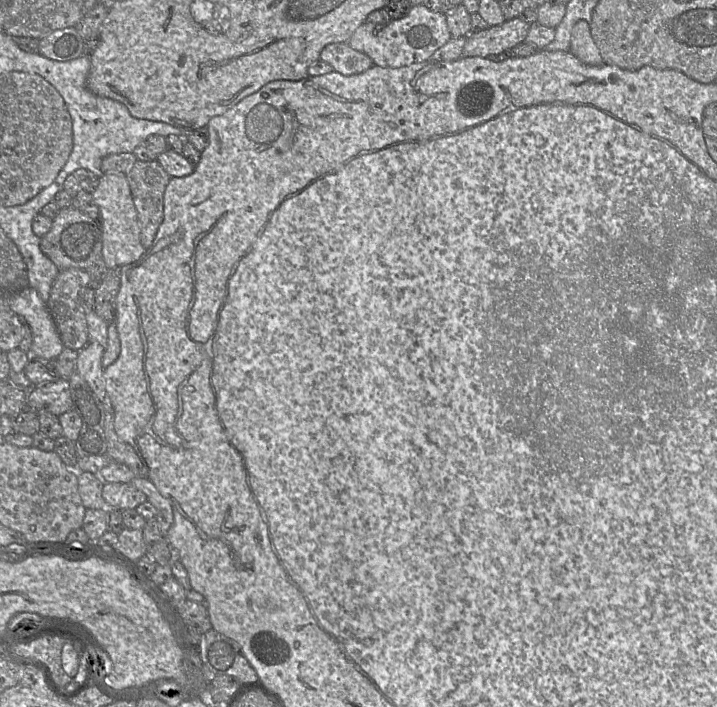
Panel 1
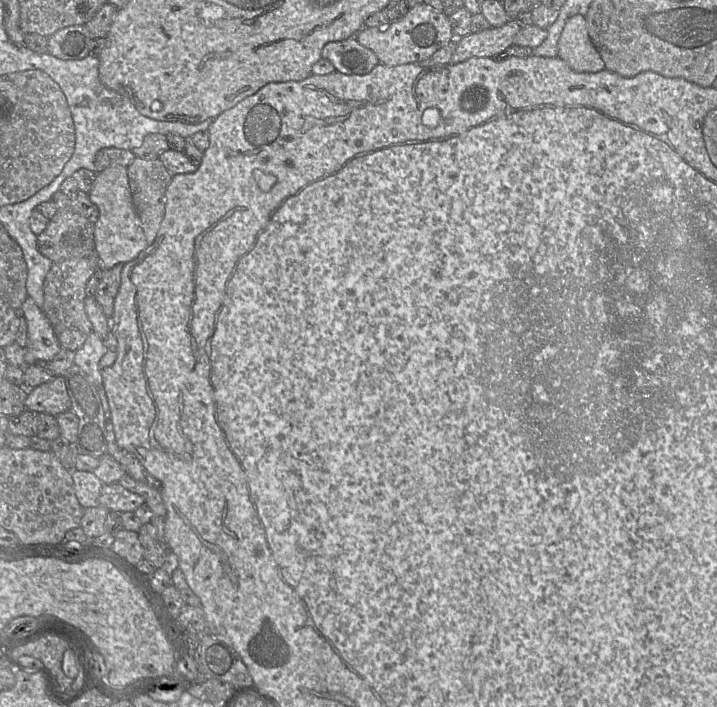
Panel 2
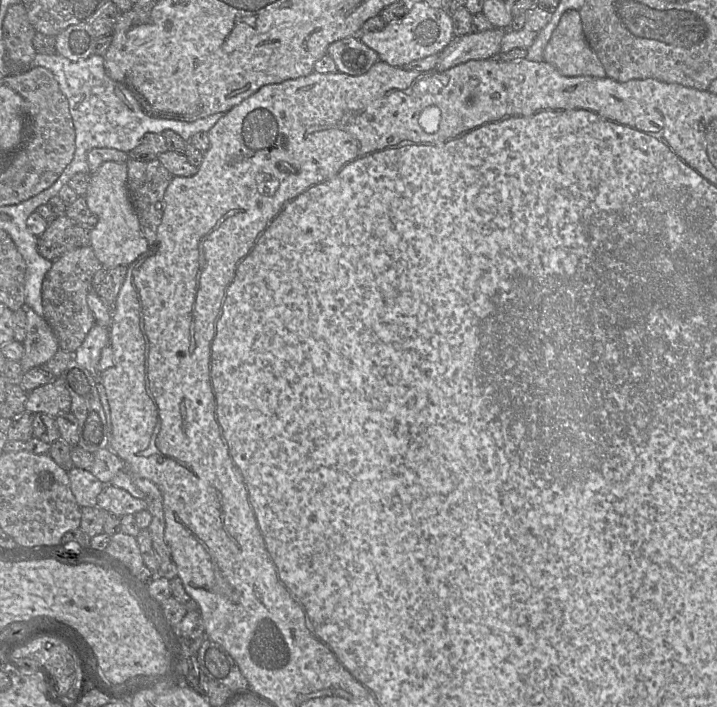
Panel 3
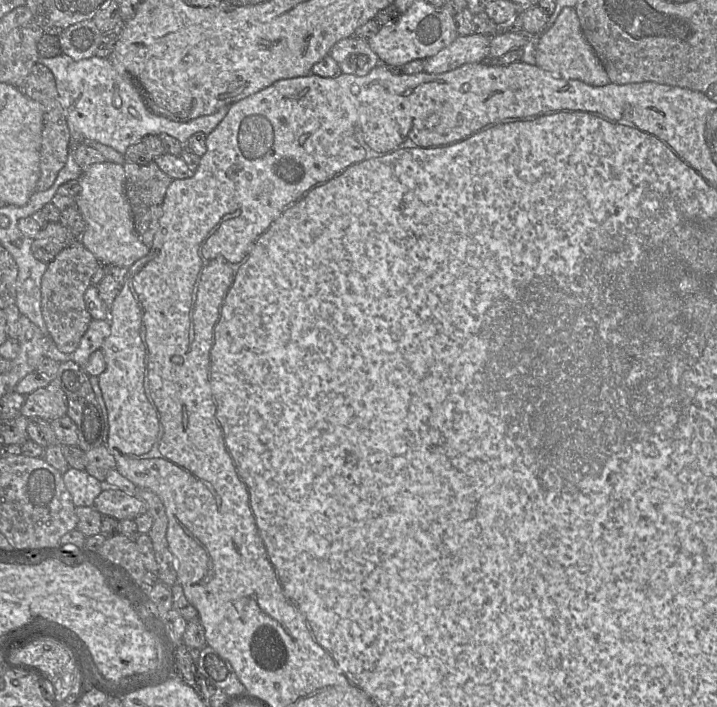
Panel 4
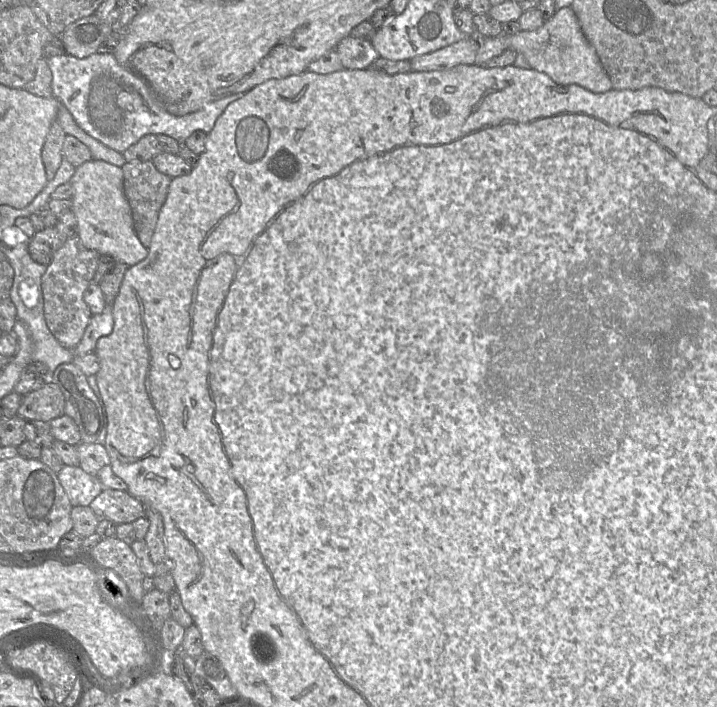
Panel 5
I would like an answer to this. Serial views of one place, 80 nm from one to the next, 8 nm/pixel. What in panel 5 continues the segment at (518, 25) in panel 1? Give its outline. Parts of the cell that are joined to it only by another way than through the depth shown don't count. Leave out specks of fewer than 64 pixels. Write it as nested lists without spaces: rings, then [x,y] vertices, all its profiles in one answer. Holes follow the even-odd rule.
[[[468,36],[454,44],[410,60],[413,71],[448,70],[458,65],[476,64],[480,38]]]

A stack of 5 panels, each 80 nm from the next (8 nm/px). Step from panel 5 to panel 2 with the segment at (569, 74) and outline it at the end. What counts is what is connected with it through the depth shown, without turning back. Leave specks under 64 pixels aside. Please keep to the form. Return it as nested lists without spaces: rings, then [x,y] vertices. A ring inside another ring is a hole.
[[[584,15],[567,19],[558,40],[558,57],[576,72],[599,72],[605,64],[594,47]]]

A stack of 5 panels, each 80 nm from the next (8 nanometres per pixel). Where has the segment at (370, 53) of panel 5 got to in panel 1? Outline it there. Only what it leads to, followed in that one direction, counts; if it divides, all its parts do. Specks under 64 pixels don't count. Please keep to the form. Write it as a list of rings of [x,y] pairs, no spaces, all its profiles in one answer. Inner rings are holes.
[[[348,43],[327,45],[321,51],[319,59],[345,76],[363,73],[374,64],[369,56],[351,48]]]

